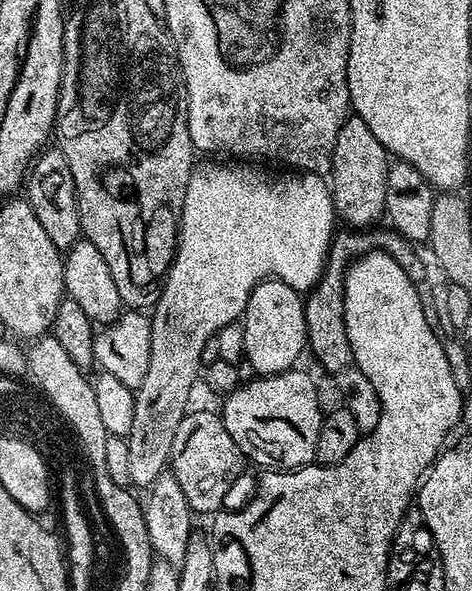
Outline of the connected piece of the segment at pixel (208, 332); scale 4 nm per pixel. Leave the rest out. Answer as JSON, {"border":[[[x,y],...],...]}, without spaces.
{"border":[[[200,162],[192,170],[189,177],[189,189],[185,193],[183,217],[179,220],[179,241],[175,248],[175,258],[171,260],[171,268],[167,271],[166,279],[163,280],[163,292],[158,301],[155,302],[153,314],[150,316],[153,345],[151,346],[149,373],[145,373],[145,381],[141,381],[141,385],[135,391],[133,429],[125,436],[129,445],[129,469],[133,473],[131,482],[136,488],[150,488],[151,484],[157,482],[160,475],[168,470],[169,464],[172,462],[173,452],[176,450],[175,438],[180,438],[179,426],[192,406],[192,404],[190,405],[191,390],[195,387],[195,378],[198,375],[200,378],[201,375],[202,349],[205,348],[206,342],[215,337],[222,327],[236,322],[242,316],[247,309],[251,290],[265,279],[273,278],[285,281],[285,285],[289,285],[300,293],[310,291],[323,276],[323,266],[327,263],[327,250],[331,248],[331,241],[337,230],[335,202],[331,200],[328,180],[322,175],[312,175],[310,173],[266,175],[265,172],[258,171],[255,167],[230,167],[227,163],[202,163]]]}

